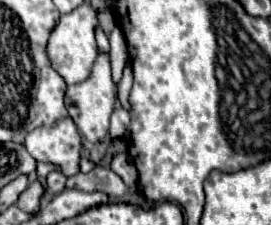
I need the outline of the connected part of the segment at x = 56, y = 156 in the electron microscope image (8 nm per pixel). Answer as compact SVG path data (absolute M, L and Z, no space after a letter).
M64 118L52 128L36 128L26 136L26 150L36 162L54 162L66 176L78 174L80 146L80 134L72 118Z

